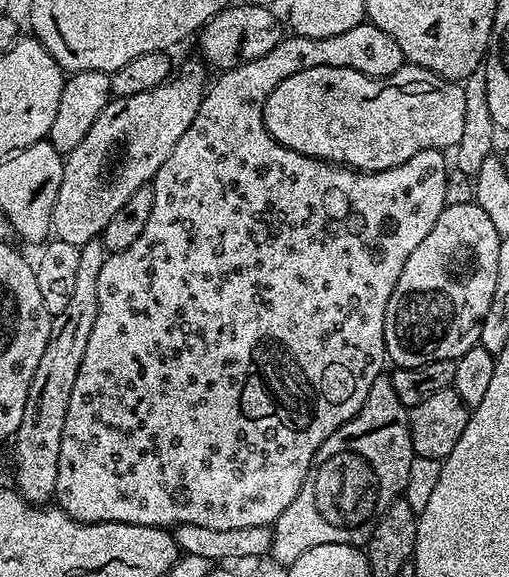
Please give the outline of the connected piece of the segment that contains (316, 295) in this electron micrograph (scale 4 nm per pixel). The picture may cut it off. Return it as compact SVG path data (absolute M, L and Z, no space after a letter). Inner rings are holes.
M363 20L363 22L361 22L361 23L360 23L360 24L359 24L359 25L358 25L358 26L357 26L357 27L356 27L356 28L348 28L348 32L340 32L340 36L324 36L324 37L323 37L323 38L305 38L305 37L304 37L304 36L300 36L300 35L299 35L299 34L294 34L294 35L293 35L293 36L284 36L284 37L283 37L283 38L282 38L282 39L281 39L281 40L280 40L280 44L276 44L276 48L272 48L272 52L268 52L268 53L266 53L266 55L265 55L265 56L260 56L260 60L252 60L252 61L251 61L251 62L249 62L249 63L248 63L248 64L239 64L239 65L238 65L238 66L237 66L237 67L236 67L236 68L232 68L232 69L231 69L231 70L228 70L228 71L225 71L225 72L222 72L222 73L219 73L219 74L218 74L218 75L217 75L217 77L218 77L218 79L216 79L216 80L215 80L215 82L214 82L214 79L213 79L213 81L211 81L211 82L210 82L210 83L209 83L209 86L208 86L208 89L207 89L207 91L206 91L206 95L204 95L204 96L203 96L203 98L202 98L202 103L201 103L201 104L200 104L200 112L196 112L196 120L192 120L192 124L188 124L188 132L184 132L184 136L180 136L180 140L179 140L179 141L178 141L178 143L177 143L177 144L176 144L176 148L172 148L172 156L168 156L168 160L164 160L164 164L163 164L163 165L162 165L162 167L161 167L161 168L160 168L160 172L156 172L156 176L155 176L155 177L154 177L154 180L153 180L153 183L152 183L152 185L153 185L153 188L154 188L154 199L153 199L153 200L152 200L152 213L151 213L151 216L150 216L150 218L149 218L149 219L148 219L148 225L147 225L147 226L146 226L146 227L144 227L144 232L140 232L140 236L139 236L139 238L138 238L138 239L137 239L137 240L136 240L136 241L135 241L135 242L133 242L133 244L132 244L132 245L130 245L130 246L129 246L129 248L124 248L124 252L116 252L116 253L115 253L115 254L110 254L110 255L109 255L109 257L107 257L107 259L106 259L106 263L105 263L105 264L104 264L104 269L102 269L102 271L101 271L101 272L100 272L100 304L99 304L99 305L98 305L98 311L97 311L97 312L96 312L96 324L95 324L95 326L93 326L93 328L92 328L92 336L88 336L88 348L87 348L87 349L86 349L86 350L85 350L85 352L84 352L84 360L83 360L83 361L82 361L82 363L81 363L81 364L80 364L80 373L79 373L79 374L78 374L78 375L77 375L77 376L76 376L76 384L72 384L72 400L68 400L68 416L64 416L64 436L63 436L63 437L62 437L62 439L61 439L61 440L60 440L60 468L59 468L59 469L58 469L58 475L57 475L57 476L56 476L56 506L57 506L57 509L59 509L59 510L63 510L63 512L64 512L64 513L65 513L65 514L66 514L66 515L68 515L68 516L69 516L69 517L70 517L70 518L74 518L74 519L75 519L75 520L76 520L76 521L78 521L78 522L123 522L123 523L124 523L124 524L140 524L140 525L141 525L141 526L160 526L160 527L163 527L163 528L173 528L173 527L176 527L176 526L179 526L179 525L180 525L180 524L200 524L200 525L201 525L201 527L203 527L203 528L256 528L256 527L257 527L257 526L270 526L270 525L271 525L271 524L272 524L272 523L274 523L274 522L275 522L275 520L277 520L277 518L279 518L279 516L280 516L280 515L281 515L281 514L282 514L282 513L283 513L283 512L284 512L284 508L288 508L288 504L292 504L292 500L296 500L296 496L297 496L297 495L298 495L298 493L299 493L299 492L300 492L300 488L301 488L301 487L302 487L302 485L303 485L303 484L304 484L304 480L305 480L305 479L306 479L306 477L307 477L307 476L308 476L308 472L309 472L309 471L310 471L310 465L311 465L311 464L312 464L312 460L313 460L313 459L314 459L314 457L315 457L315 456L316 456L316 452L317 452L317 451L318 451L318 449L319 449L319 448L320 448L320 444L324 444L324 440L328 440L328 436L332 436L332 432L336 432L336 428L340 428L340 427L341 427L341 426L342 426L342 425L343 425L343 424L345 424L345 423L346 423L346 422L351 422L351 420L353 420L353 418L354 418L354 417L355 417L355 416L356 416L356 412L360 412L360 408L361 408L361 407L362 407L362 405L363 405L363 404L364 404L364 400L365 400L365 399L366 399L366 397L367 397L367 396L368 396L368 388L372 388L372 380L376 380L376 379L377 379L377 378L380 378L380 377L383 377L383 374L384 374L384 370L382 370L382 365L384 365L384 364L385 364L385 365L387 365L387 362L388 362L388 359L387 359L387 356L386 356L386 341L385 341L385 340L384 340L384 312L385 312L385 311L386 311L386 309L387 309L387 308L388 308L388 296L392 296L392 288L396 288L396 280L400 280L400 272L404 272L404 264L405 264L405 262L406 262L406 261L407 261L407 260L408 260L408 256L412 256L412 251L414 251L414 249L415 249L415 248L417 248L417 246L419 246L419 244L421 244L421 243L422 243L422 242L423 242L423 241L424 241L424 236L428 236L428 232L432 232L432 228L433 228L433 227L434 227L434 225L435 225L435 224L436 224L436 220L437 220L437 219L438 219L438 217L439 217L439 216L440 216L440 212L441 212L441 211L442 211L442 209L443 209L443 208L444 208L444 207L446 207L446 202L445 202L445 200L444 200L444 192L445 192L445 184L446 184L446 175L447 175L447 173L448 173L448 158L447 158L447 155L446 155L446 154L445 154L445 153L443 153L443 151L440 151L440 150L425 150L425 151L424 151L424 152L416 152L416 156L412 156L412 160L408 160L408 161L407 161L407 162L405 162L405 163L404 163L404 164L400 164L400 165L399 165L399 166L397 166L397 167L396 167L396 168L388 168L388 169L387 169L387 170L376 170L376 171L373 171L373 172L367 172L367 171L364 171L364 170L352 170L352 169L350 169L350 167L348 167L348 166L339 166L339 165L338 165L338 163L337 163L337 162L321 162L321 161L320 161L320 159L319 159L319 158L313 158L313 157L312 157L312 156L304 156L304 155L303 155L303 154L301 154L301 153L300 153L300 152L292 152L292 151L291 151L291 150L289 150L289 149L288 149L288 148L284 148L284 147L283 147L283 146L281 146L281 144L280 144L280 143L278 143L278 142L277 142L277 141L276 141L276 139L275 139L275 138L274 138L274 137L272 137L272 136L271 136L271 135L270 135L270 133L269 133L269 132L268 132L268 128L267 128L267 127L266 127L266 125L265 125L265 124L264 124L264 104L265 104L265 103L266 103L266 101L267 101L267 100L268 100L268 96L272 96L272 88L276 88L276 84L280 84L280 80L284 80L284 79L285 79L285 78L287 78L287 77L288 77L288 76L292 76L292 75L293 75L293 74L295 74L295 73L296 73L296 72L300 72L300 71L301 71L301 70L307 70L307 69L308 69L308 68L316 68L316 67L317 67L317 66L343 66L343 67L344 67L344 68L352 68L352 69L353 69L353 70L355 70L355 71L356 71L356 72L364 72L364 73L365 73L365 74L367 74L367 75L368 75L368 76L372 76L372 77L373 77L373 78L387 78L387 77L388 77L388 76L392 76L392 75L393 75L393 74L394 74L394 73L396 73L396 72L397 72L397 71L398 71L398 69L400 69L400 67L402 67L402 65L403 65L403 64L404 64L404 63L405 63L405 62L406 62L406 57L405 57L405 56L404 56L404 52L400 52L400 44L396 44L396 40L392 40L392 36L388 36L388 32L384 32L384 31L383 31L383 30L381 30L381 29L380 29L380 28L376 28L376 27L375 27L375 26L374 26L374 25L372 25L372 24L371 24L371 23L370 23L370 22L369 22L369 21L368 21L368 20Z

